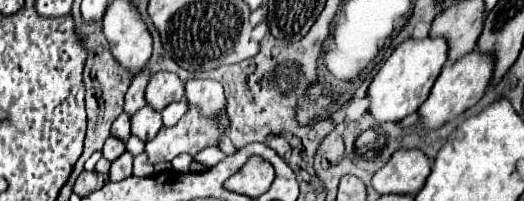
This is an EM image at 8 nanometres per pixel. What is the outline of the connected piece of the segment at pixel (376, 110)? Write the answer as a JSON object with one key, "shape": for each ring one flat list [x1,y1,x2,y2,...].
{"shape":[[427,37,403,41,373,77,367,91,369,97,367,111,375,117,375,121,395,121,395,123,415,113,417,107,429,97,429,91,435,79,439,77,445,61,447,61,447,43,443,39]]}

